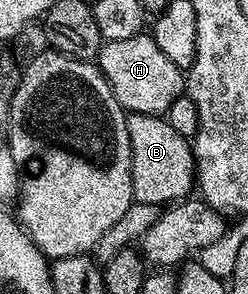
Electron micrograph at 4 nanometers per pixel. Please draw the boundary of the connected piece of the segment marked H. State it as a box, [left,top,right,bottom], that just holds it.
[97,34,185,116]

